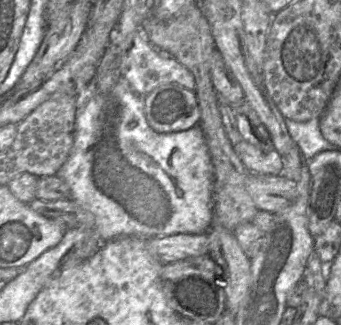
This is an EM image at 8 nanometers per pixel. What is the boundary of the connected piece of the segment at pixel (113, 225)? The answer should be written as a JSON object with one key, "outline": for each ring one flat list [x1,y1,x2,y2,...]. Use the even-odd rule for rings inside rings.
{"outline":[[119,78,113,89,105,94,97,92,93,80,76,96,75,112,75,132,74,143,68,158,55,174,63,180,70,189,70,198,74,200,79,207,90,210,97,224,97,233,101,239,102,245,105,242,123,236,138,236,141,238,166,237,177,234,204,234,213,222,214,206,214,166,209,152,209,148,199,124,188,130,158,133,148,124,145,117,143,97,136,94,128,81]]}

